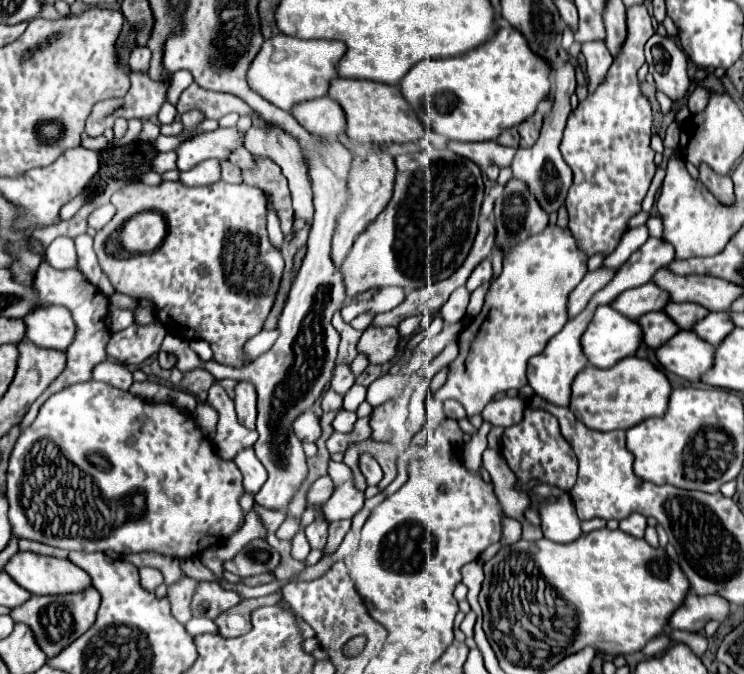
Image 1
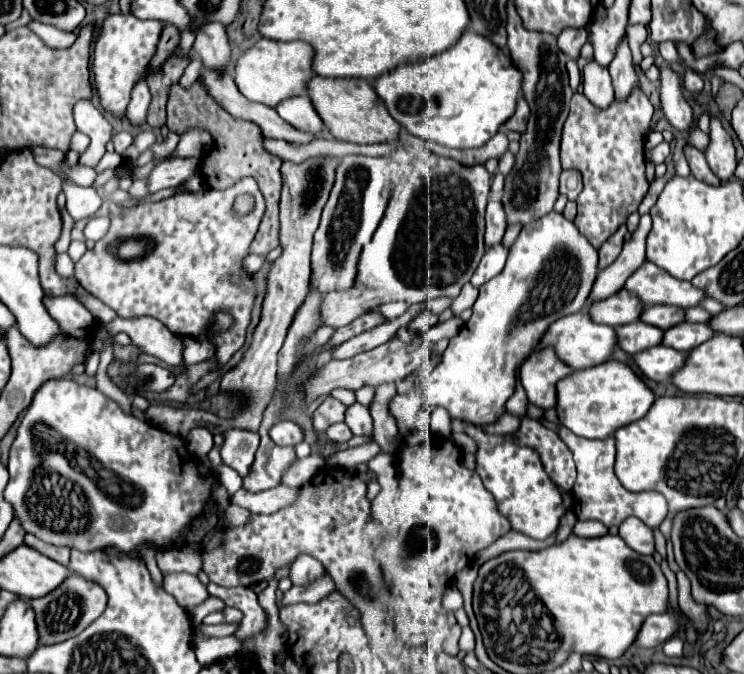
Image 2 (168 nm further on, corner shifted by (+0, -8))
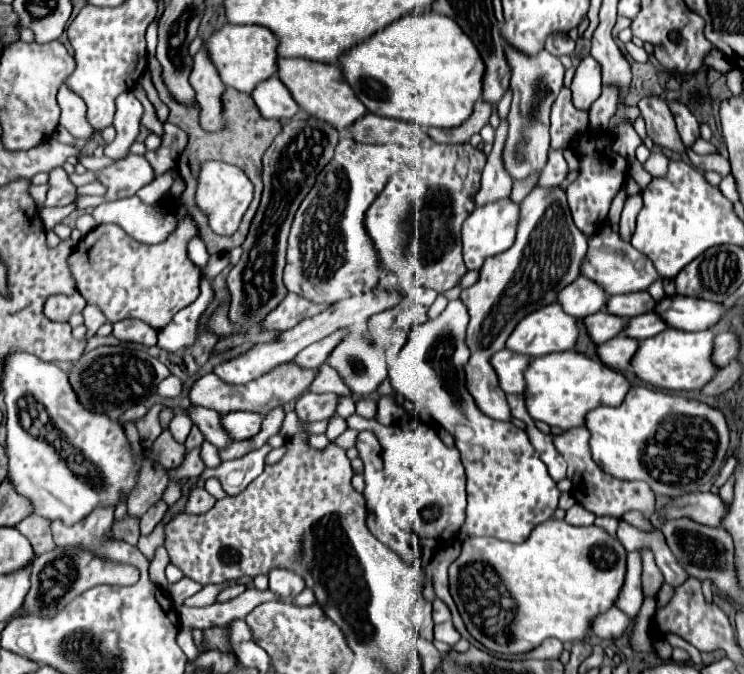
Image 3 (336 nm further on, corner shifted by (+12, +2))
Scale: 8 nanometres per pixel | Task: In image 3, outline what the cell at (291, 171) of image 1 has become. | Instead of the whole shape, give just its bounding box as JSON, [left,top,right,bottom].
[228,116,340,328]

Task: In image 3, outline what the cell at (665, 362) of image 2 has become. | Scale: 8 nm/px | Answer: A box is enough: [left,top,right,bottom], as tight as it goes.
[596,334,638,372]

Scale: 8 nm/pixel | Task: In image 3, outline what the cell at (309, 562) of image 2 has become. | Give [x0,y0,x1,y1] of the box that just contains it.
[268,570,304,598]

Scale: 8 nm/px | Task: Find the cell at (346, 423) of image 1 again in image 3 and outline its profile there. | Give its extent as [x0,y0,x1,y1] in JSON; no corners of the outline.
[326,416,348,442]

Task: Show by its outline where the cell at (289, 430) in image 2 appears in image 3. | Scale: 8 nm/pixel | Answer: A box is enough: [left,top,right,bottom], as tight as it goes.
[220,412,262,440]

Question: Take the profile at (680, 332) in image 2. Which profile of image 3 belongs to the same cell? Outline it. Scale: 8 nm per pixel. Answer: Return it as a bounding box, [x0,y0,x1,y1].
[624,314,668,340]

